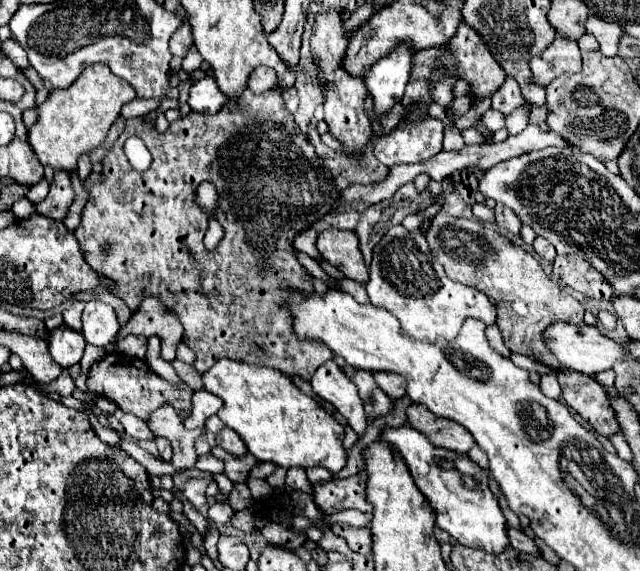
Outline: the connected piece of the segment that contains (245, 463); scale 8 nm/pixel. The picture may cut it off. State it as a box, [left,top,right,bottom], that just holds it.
[212,447,260,483]

